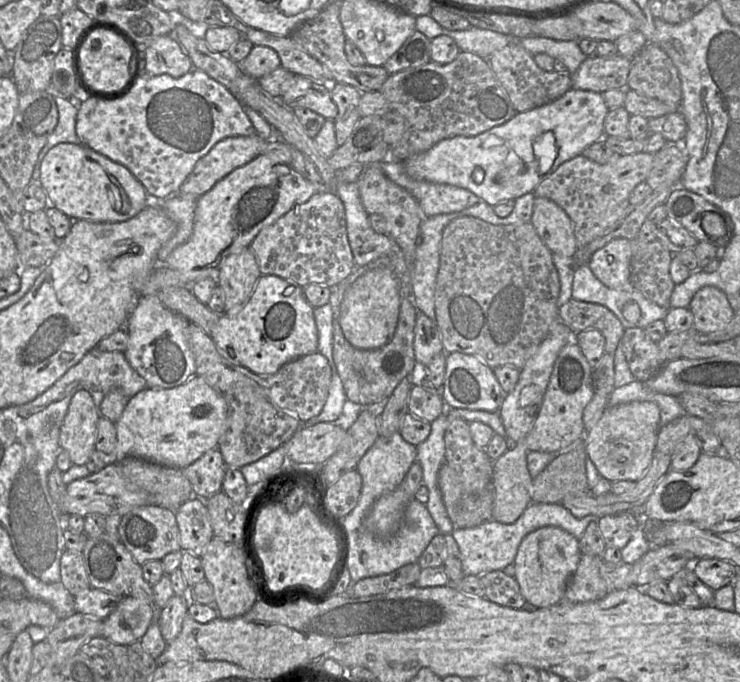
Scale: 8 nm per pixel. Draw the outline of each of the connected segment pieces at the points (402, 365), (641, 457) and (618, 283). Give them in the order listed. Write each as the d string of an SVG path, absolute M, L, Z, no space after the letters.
M403 299L392 338L387 344L374 350L355 348L345 338L339 320L333 319L333 361L347 400L360 406L380 403L387 399L397 385L411 374L416 364L413 350L416 319L416 307L408 299Z
M652 401L609 405L599 421L582 438L587 458L595 465L598 473L610 482L638 481L653 461L661 427L660 418L660 408Z
M618 238L594 252L587 266L605 286L619 289L629 283L631 256L630 240Z

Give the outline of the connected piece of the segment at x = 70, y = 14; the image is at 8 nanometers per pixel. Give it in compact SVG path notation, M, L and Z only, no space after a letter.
M78 8L61 13L59 19L62 27L62 45L68 49L80 47L86 34L98 22Z

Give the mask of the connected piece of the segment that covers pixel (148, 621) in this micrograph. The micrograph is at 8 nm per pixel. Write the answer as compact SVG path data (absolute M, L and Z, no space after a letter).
M124 596L116 608L103 619L101 637L116 644L131 645L139 641L157 620L159 608L134 596Z

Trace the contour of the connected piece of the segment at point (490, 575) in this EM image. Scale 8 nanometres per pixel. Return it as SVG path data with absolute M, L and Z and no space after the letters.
M496 570L482 574L480 581L485 589L485 598L502 606L514 609L529 609L513 576Z

